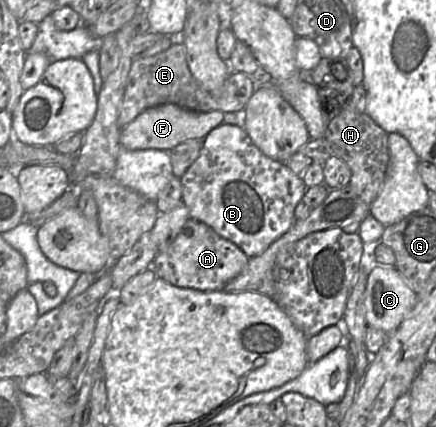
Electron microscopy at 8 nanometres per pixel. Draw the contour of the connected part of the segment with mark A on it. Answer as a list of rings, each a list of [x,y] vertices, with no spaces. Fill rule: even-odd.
[[[189,218],[173,242],[152,262],[157,278],[180,288],[202,292],[223,291],[224,286],[238,276],[249,257],[234,243],[218,235],[203,222]]]

